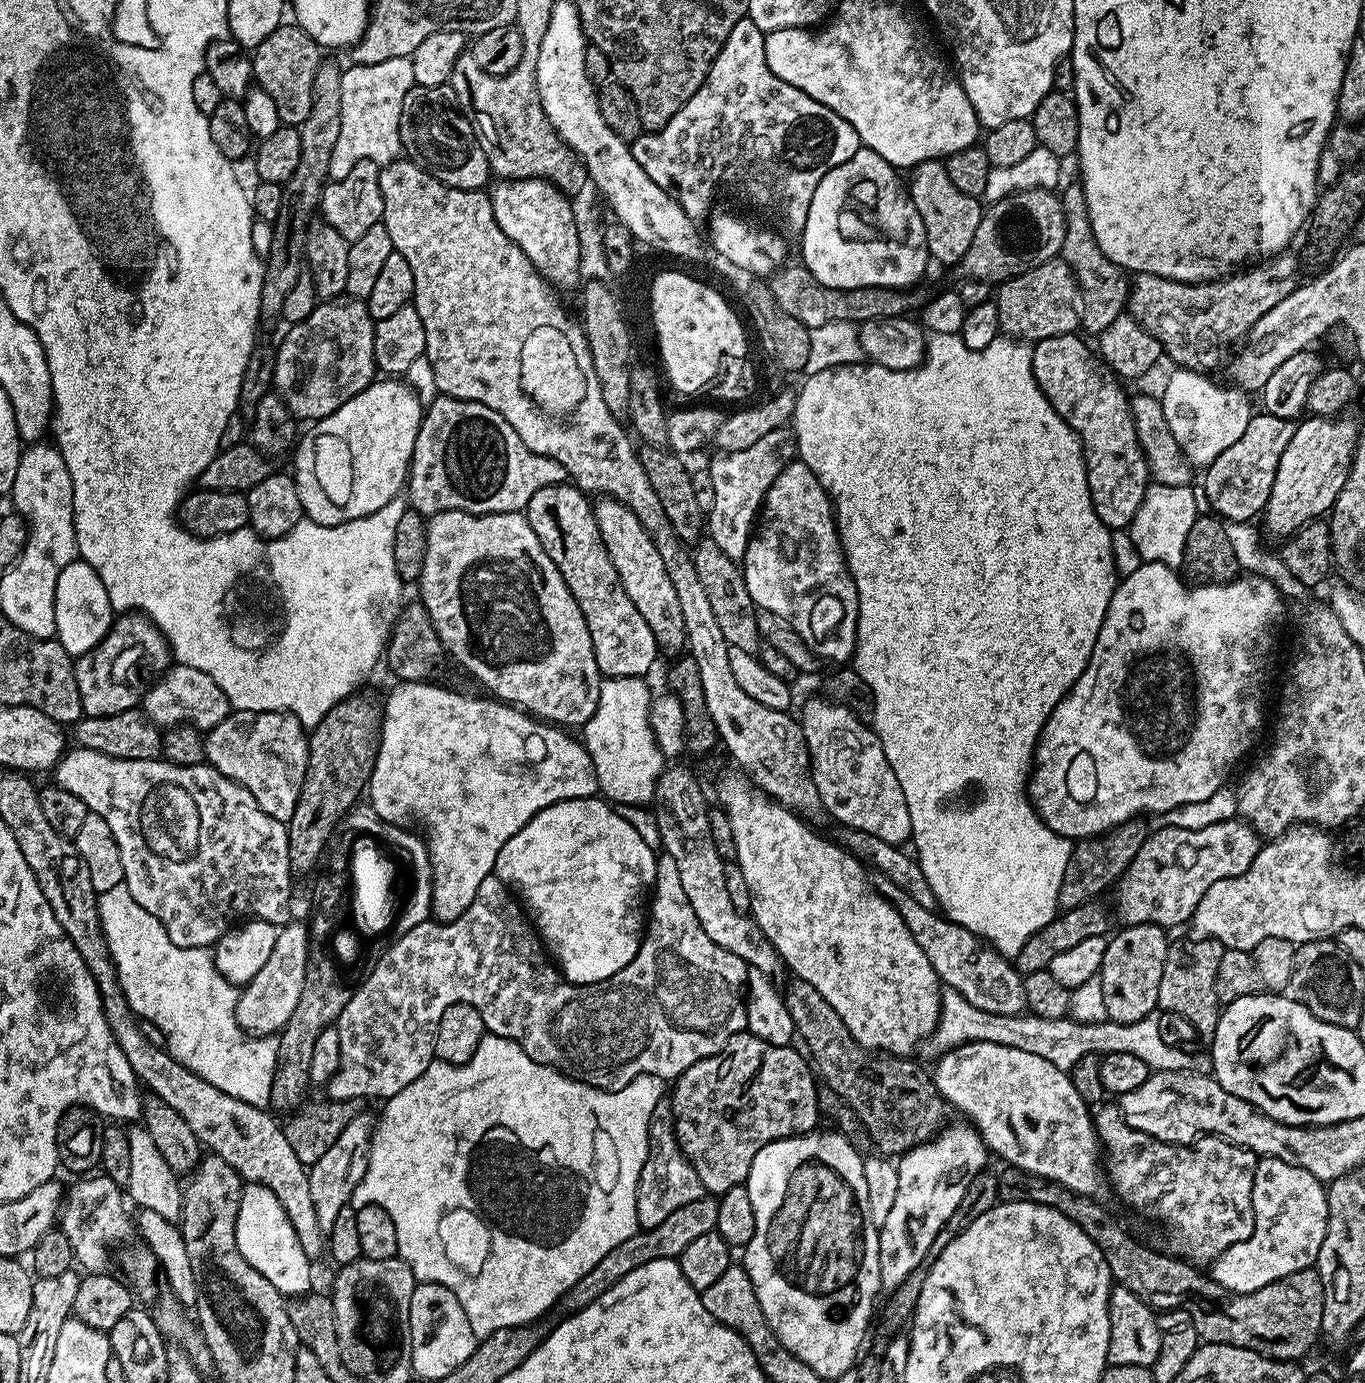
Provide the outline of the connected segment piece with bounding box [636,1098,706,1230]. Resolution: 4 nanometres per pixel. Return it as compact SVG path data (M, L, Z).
M667 1099L659 1100L654 1106L654 1114L650 1114L648 1147L648 1157L642 1166L642 1174L638 1178L636 1195L638 1225L644 1230L658 1226L658 1222L666 1222L666 1218L670 1218L674 1210L679 1210L680 1207L706 1194L694 1166L684 1157L678 1146L672 1105Z

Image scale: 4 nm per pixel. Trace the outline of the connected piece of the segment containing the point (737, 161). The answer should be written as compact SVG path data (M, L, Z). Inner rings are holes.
M747 18L739 20L734 26L734 30L730 30L722 50L716 55L712 69L708 71L708 77L702 82L702 86L698 91L684 103L682 110L678 110L678 114L674 114L674 118L670 118L670 122L666 122L666 126L662 126L656 132L644 132L637 140L631 141L630 147L638 165L642 166L643 170L646 170L646 174L666 194L672 196L680 204L682 210L688 216L700 218L700 216L706 215L705 217L707 217L709 215L708 207L711 206L712 199L716 196L716 187L719 184L725 184L726 187L733 188L742 199L749 200L754 207L769 212L781 224L779 227L785 233L796 232L796 234L800 234L803 233L806 226L806 214L810 214L810 202L814 202L814 190L818 190L818 182L822 182L822 178L826 178L826 174L830 174L830 170L834 170L834 166L842 166L842 162L850 159L862 145L854 126L850 126L850 122L846 122L846 118L842 118L834 110L822 106L822 102L810 98L810 94L790 86L790 82L782 82L782 78L778 78L774 74L774 70L770 70L770 66L766 66L764 38L765 33L760 32L758 26L754 26L752 20Z

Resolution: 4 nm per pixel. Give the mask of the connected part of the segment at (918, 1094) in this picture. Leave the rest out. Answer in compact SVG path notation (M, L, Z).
M795 978L789 981L782 995L796 1027L796 1036L804 1039L803 1047L819 1079L828 1083L827 1091L848 1105L870 1144L872 1140L876 1147L873 1149L889 1158L899 1158L933 1139L945 1123L946 1104L929 1069L927 1072L919 1068L912 1058L893 1058L864 1048L852 1037L850 1030L846 1030L846 1022L838 1018L838 1010L834 1010L810 982Z

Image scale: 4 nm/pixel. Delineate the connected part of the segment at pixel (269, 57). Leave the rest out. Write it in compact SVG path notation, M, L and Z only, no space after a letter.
M282 22L257 48L251 49L252 78L259 88L274 98L281 125L306 122L312 105L314 74L322 62L322 49L295 22Z

